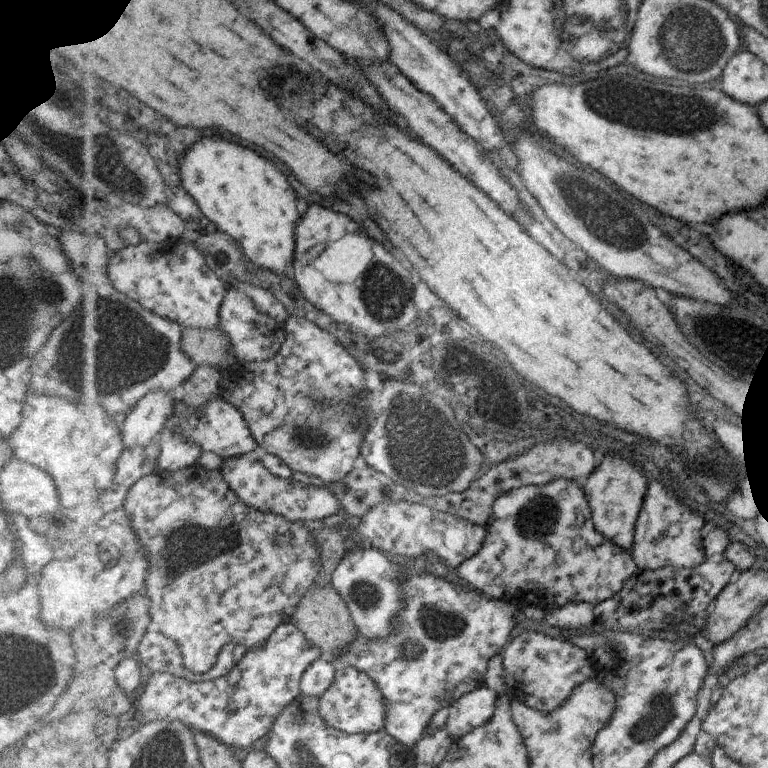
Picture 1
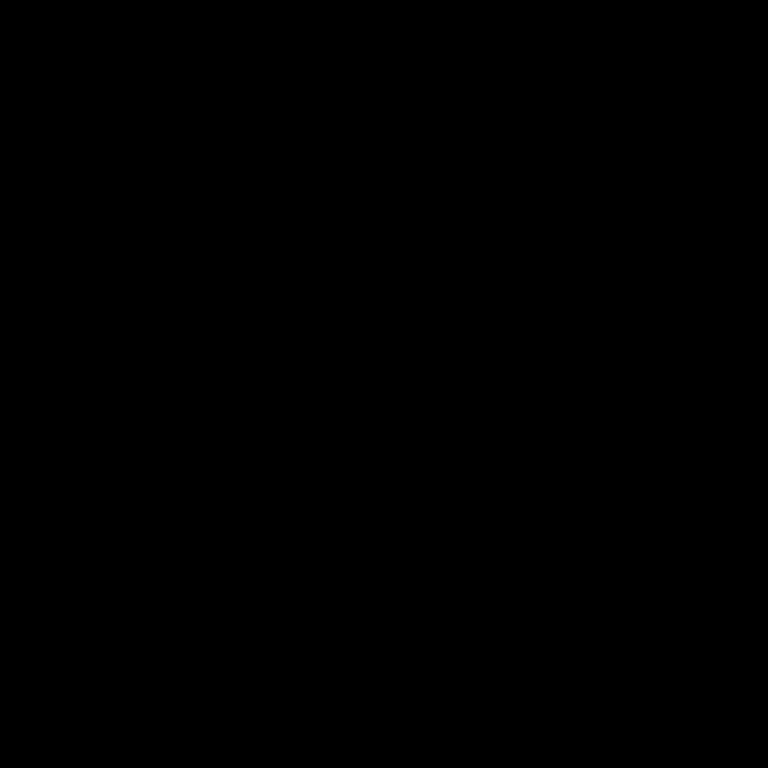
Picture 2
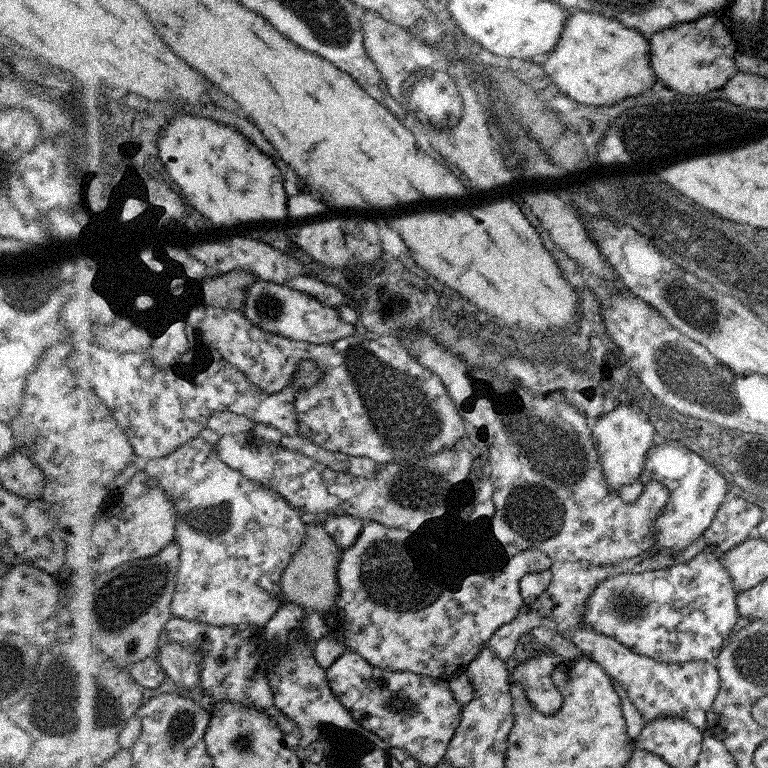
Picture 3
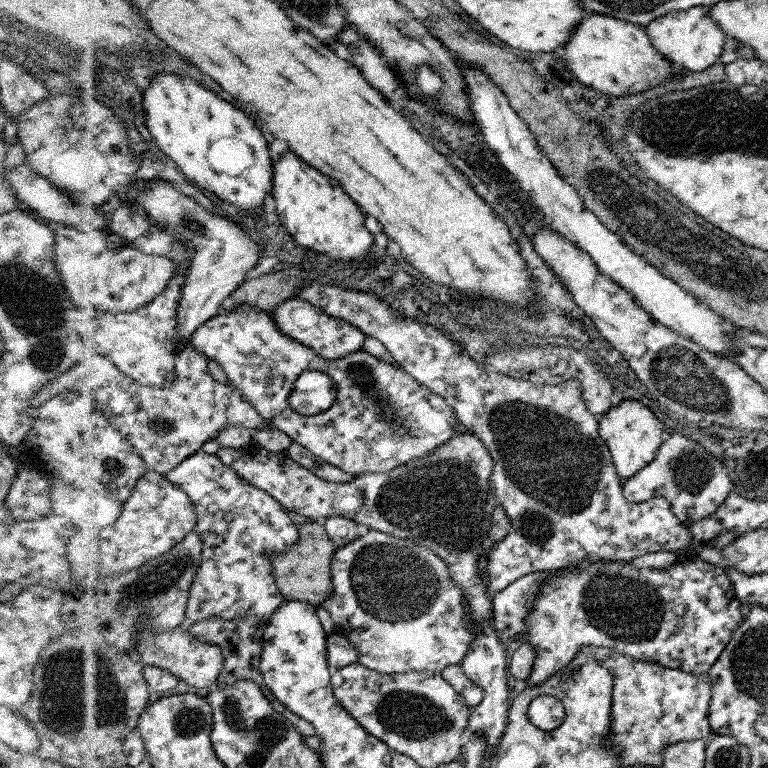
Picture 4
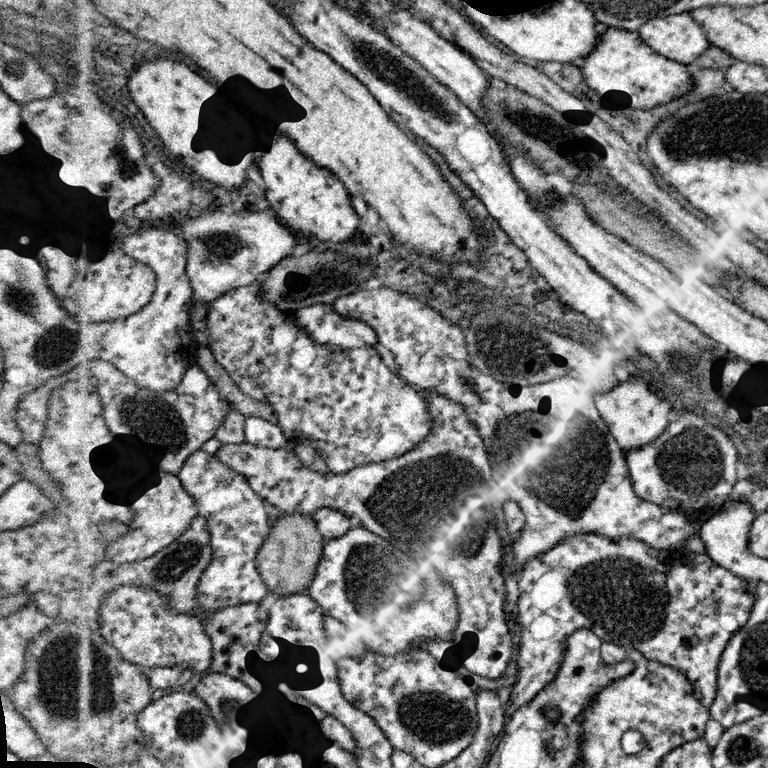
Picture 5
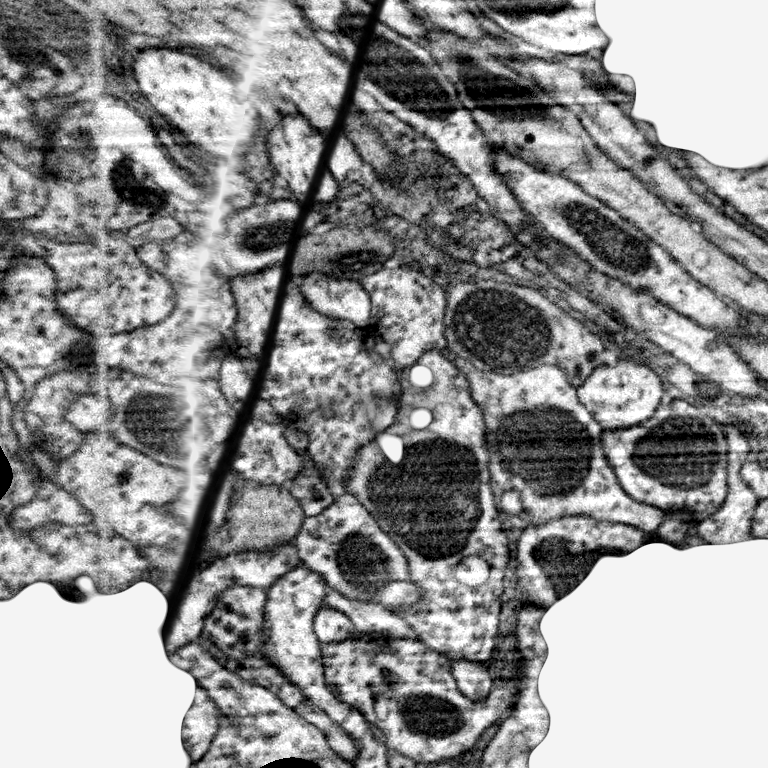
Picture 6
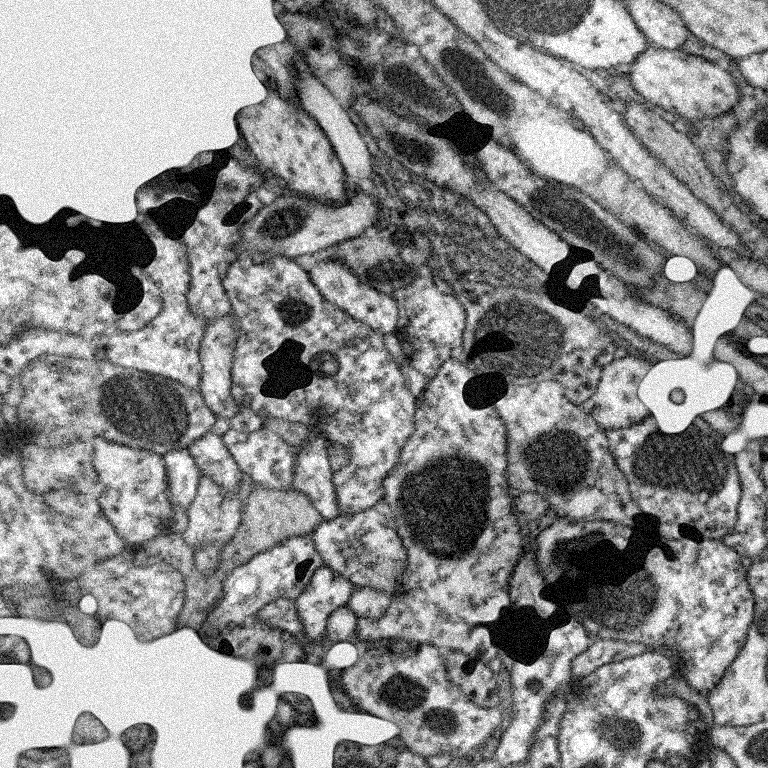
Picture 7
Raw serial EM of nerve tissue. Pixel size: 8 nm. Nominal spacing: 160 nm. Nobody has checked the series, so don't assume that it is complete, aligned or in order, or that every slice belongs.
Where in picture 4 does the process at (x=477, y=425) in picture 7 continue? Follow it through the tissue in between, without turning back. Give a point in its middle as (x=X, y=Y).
(x=430, y=500)

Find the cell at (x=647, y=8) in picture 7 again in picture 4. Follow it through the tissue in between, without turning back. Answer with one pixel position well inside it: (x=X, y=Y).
(x=693, y=42)

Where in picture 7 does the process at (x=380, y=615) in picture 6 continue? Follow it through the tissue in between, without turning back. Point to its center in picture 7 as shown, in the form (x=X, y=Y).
(x=367, y=602)

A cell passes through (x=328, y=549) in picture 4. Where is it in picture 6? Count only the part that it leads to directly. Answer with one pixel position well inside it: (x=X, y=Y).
(x=267, y=515)

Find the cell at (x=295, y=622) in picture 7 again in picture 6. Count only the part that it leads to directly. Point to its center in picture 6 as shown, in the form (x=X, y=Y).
(x=234, y=634)

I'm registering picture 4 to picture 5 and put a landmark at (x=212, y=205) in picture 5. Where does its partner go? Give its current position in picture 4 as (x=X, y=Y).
(x=216, y=201)

